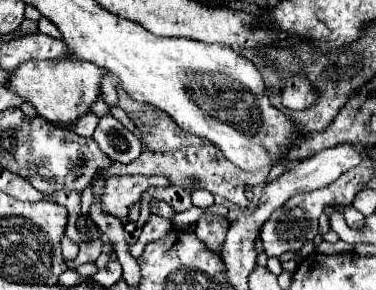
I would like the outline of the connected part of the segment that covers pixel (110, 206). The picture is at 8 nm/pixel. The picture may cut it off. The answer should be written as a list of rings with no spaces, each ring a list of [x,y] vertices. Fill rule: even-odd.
[[[114,175],[106,177],[104,195],[100,195],[100,205],[104,211],[122,219],[128,215],[130,207],[138,201],[148,187],[167,187],[171,183],[166,177],[142,177],[142,175]]]

